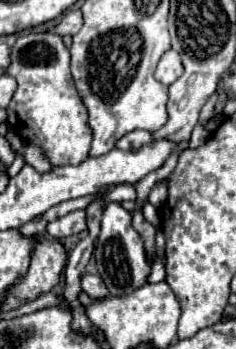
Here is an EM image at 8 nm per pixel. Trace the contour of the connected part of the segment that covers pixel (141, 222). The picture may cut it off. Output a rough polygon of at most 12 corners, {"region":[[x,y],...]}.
{"region":[[133,213],[133,227],[141,233],[149,263],[155,255],[157,229]]}

